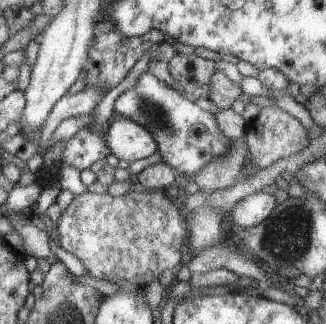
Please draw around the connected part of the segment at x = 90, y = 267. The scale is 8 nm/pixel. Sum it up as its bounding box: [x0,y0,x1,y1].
[56,190,189,289]

